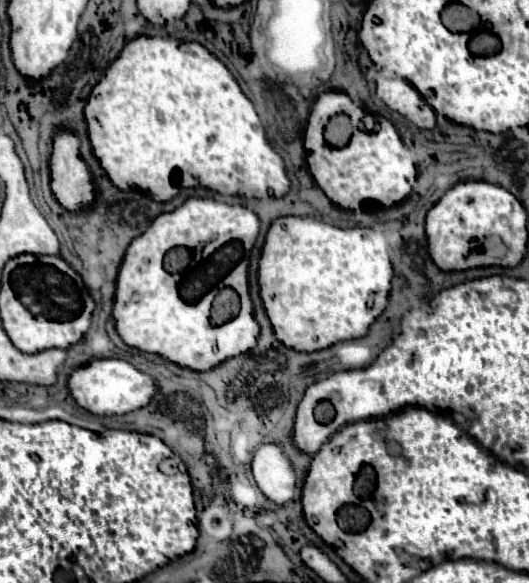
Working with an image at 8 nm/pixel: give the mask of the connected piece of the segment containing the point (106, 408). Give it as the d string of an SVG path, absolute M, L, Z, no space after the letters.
M95 359L73 371L69 379L69 391L83 409L95 415L125 415L149 405L157 391L157 383L151 375L123 359Z

